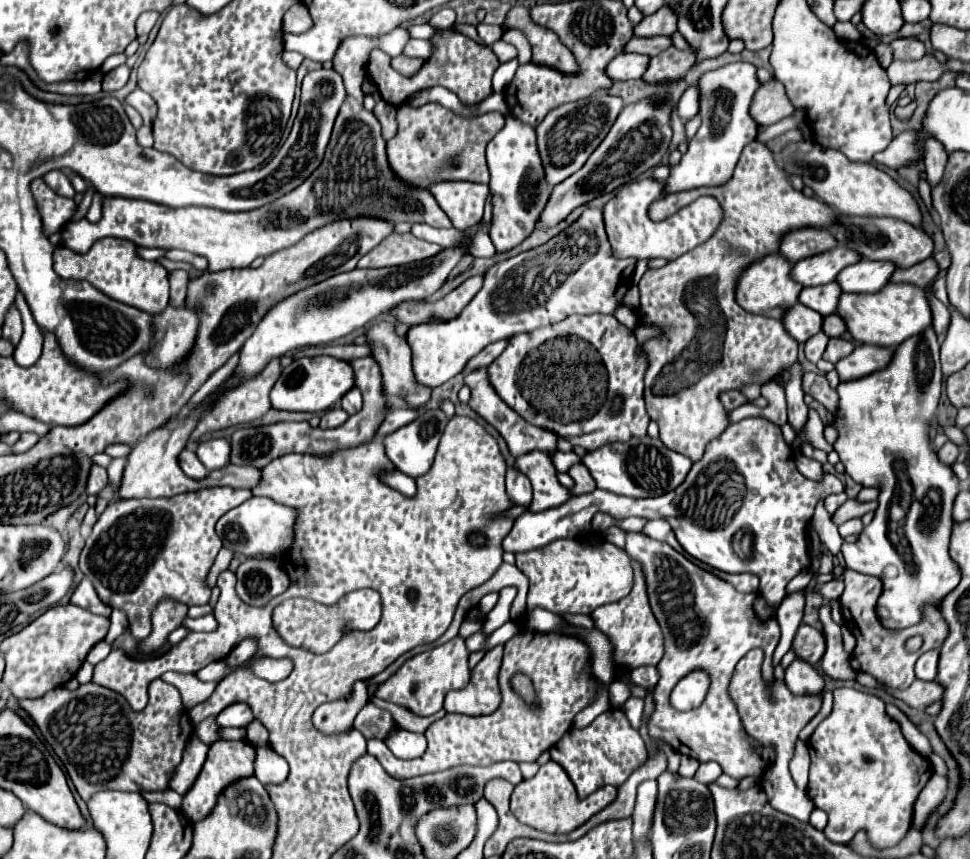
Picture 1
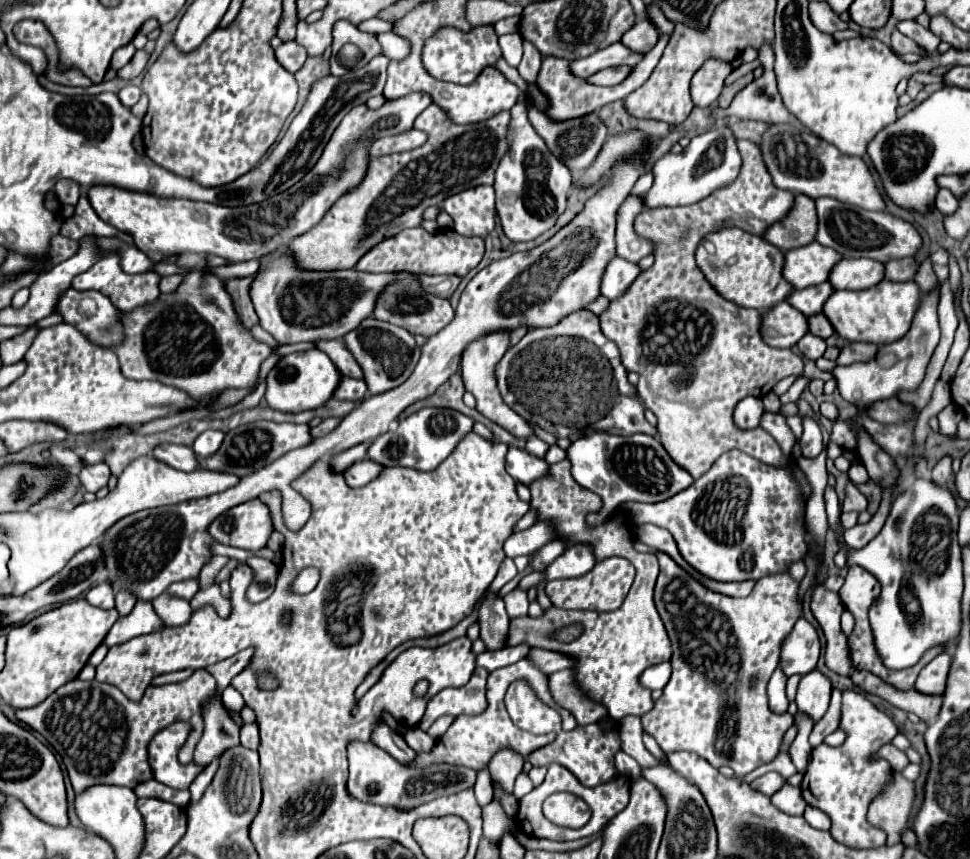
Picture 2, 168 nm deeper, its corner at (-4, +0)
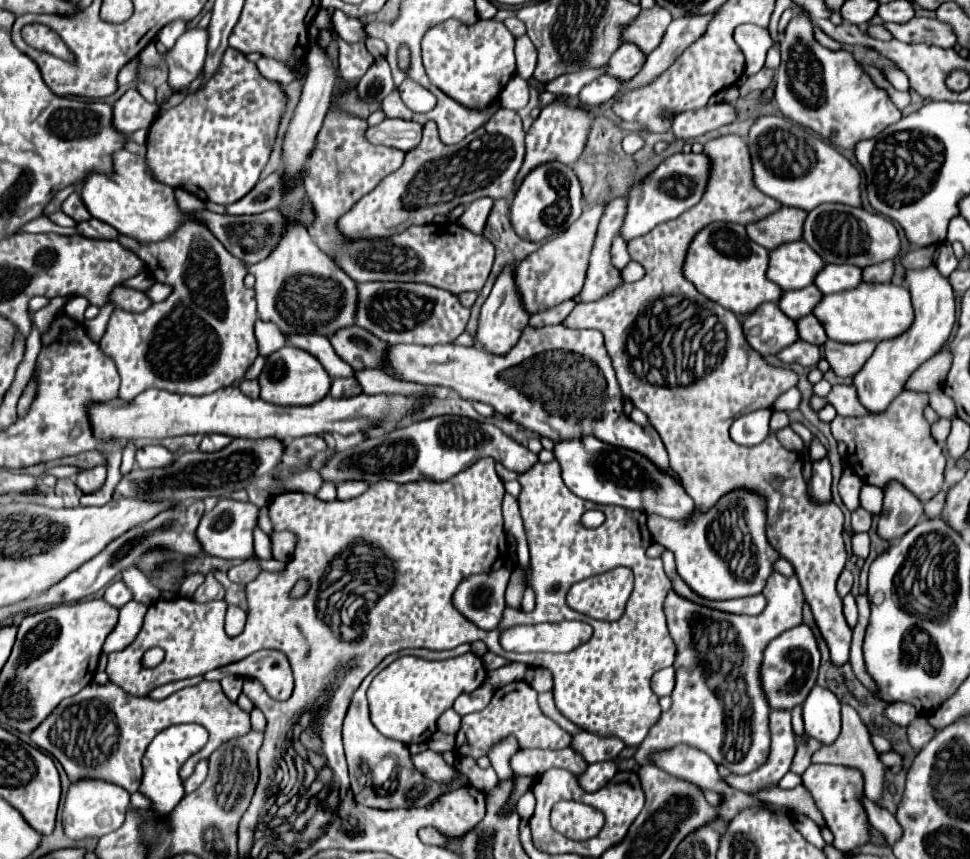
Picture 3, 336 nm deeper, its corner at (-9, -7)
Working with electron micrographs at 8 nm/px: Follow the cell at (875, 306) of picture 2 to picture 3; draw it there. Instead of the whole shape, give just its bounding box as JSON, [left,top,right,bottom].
[812,282,914,344]

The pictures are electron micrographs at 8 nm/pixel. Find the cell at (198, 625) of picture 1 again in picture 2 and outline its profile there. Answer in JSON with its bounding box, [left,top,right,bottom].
[153,593,191,627]

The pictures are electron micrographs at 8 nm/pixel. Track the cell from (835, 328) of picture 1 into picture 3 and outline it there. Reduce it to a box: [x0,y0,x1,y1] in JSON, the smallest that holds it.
[796,314,826,346]

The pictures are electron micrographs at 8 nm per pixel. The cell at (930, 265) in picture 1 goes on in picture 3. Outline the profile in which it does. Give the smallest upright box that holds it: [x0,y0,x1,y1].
[862,260,892,282]

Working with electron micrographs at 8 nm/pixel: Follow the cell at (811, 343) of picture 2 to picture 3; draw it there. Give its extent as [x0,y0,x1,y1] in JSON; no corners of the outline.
[778,340,820,366]

